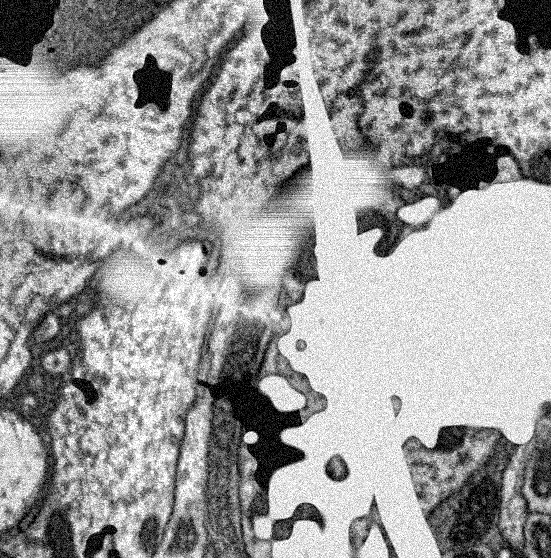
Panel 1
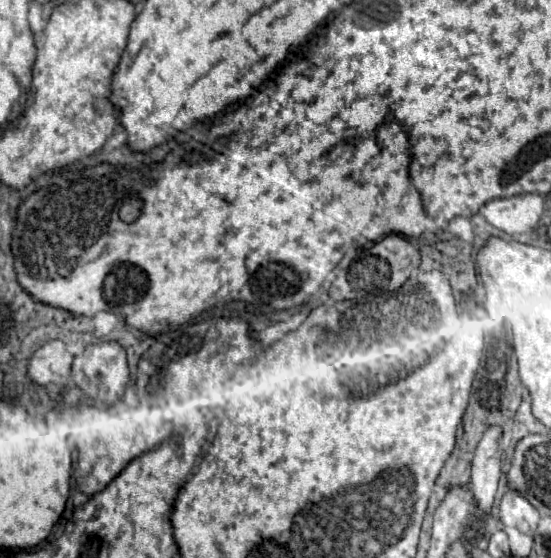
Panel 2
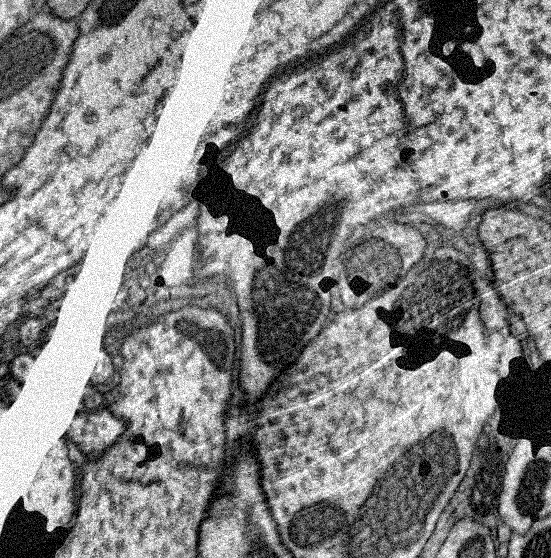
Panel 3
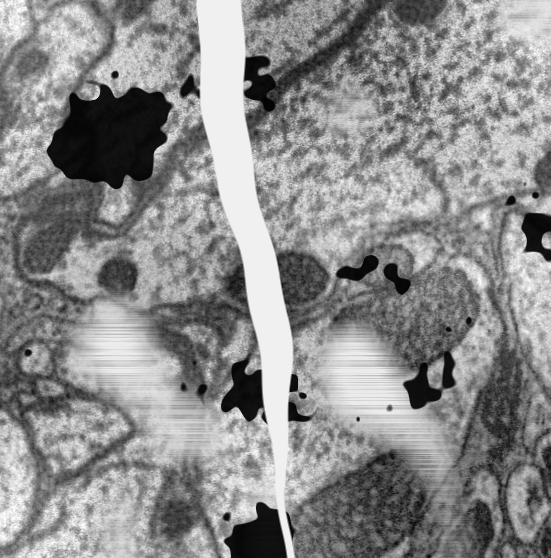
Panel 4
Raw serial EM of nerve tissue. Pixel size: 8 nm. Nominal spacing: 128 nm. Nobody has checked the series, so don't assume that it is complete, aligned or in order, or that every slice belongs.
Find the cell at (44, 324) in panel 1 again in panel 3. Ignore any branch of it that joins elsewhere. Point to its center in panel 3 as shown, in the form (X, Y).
(31, 328)

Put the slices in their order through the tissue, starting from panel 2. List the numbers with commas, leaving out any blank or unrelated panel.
2, 4, 3, 1

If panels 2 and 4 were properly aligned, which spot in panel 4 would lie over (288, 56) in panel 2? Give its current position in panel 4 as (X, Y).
(320, 51)

